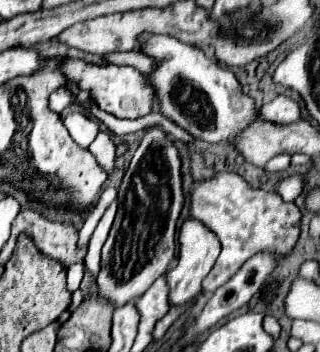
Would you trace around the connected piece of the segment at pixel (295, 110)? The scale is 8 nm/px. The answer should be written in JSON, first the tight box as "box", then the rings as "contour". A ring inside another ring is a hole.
{"box":[261,94,301,124],"contour":[[[281,94],[261,108],[261,116],[273,124],[291,124],[301,120],[301,110],[295,100]]]}

